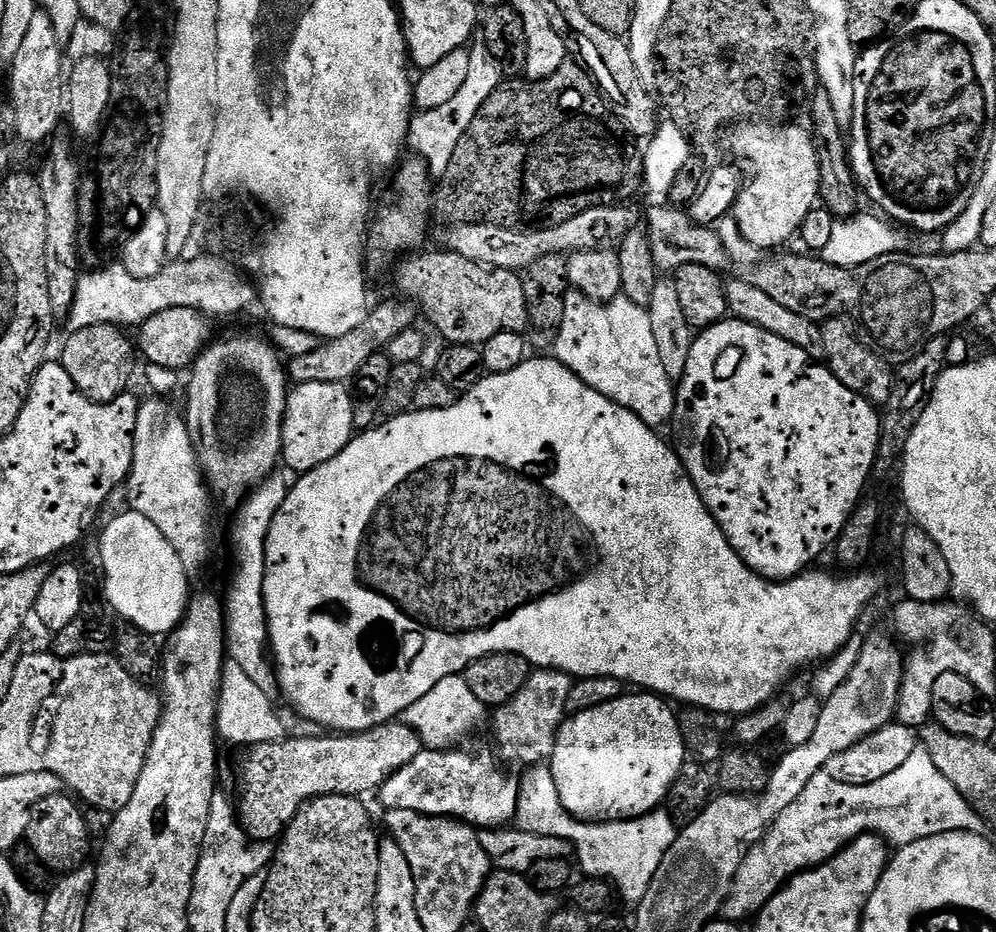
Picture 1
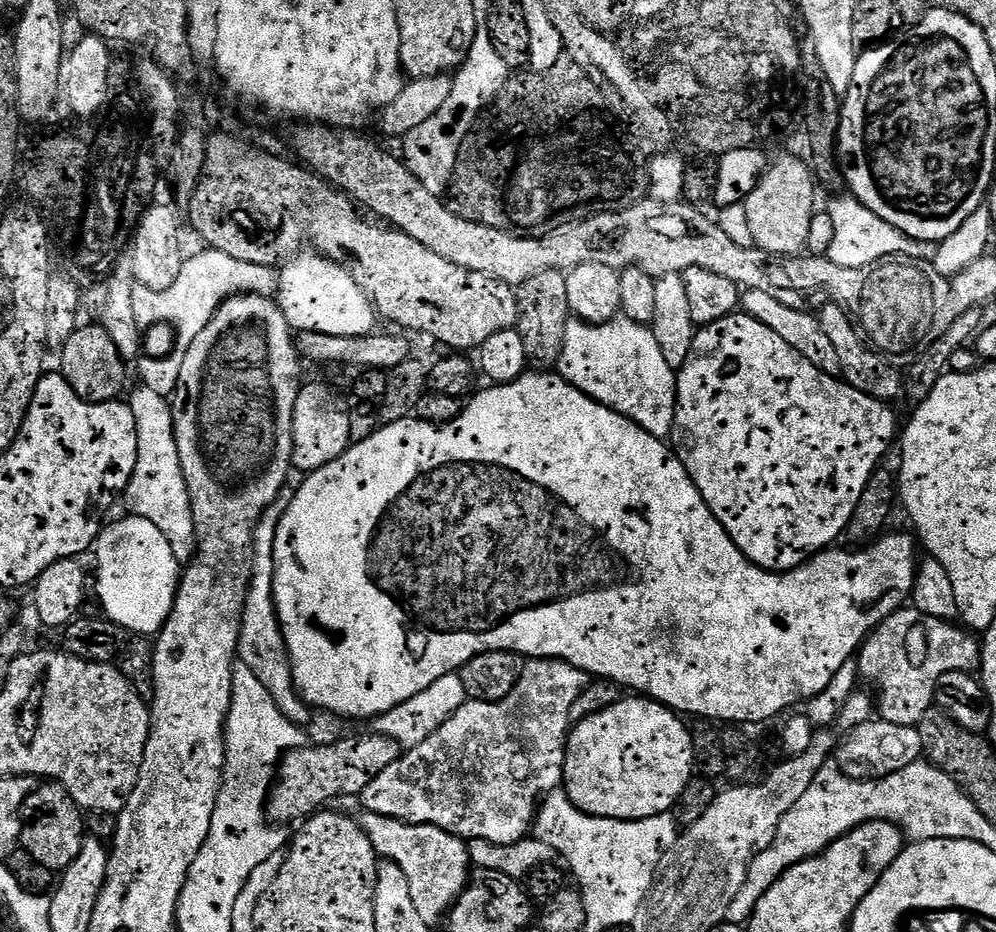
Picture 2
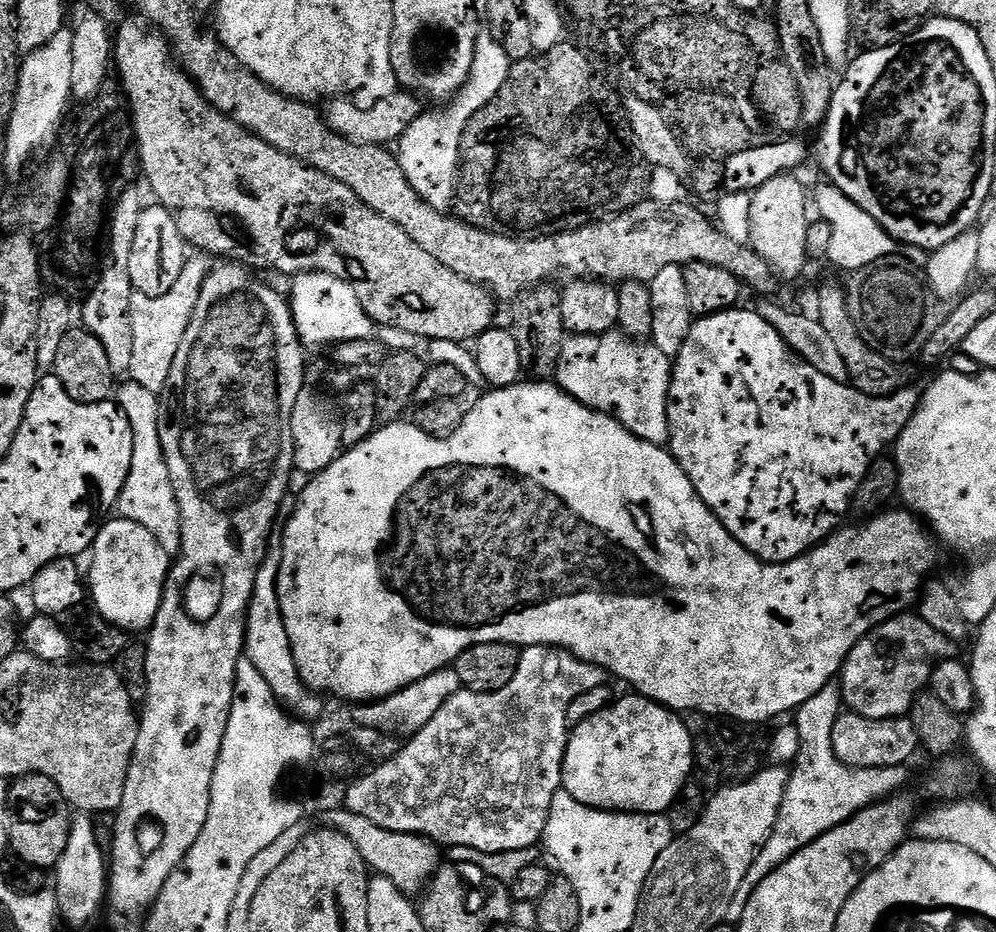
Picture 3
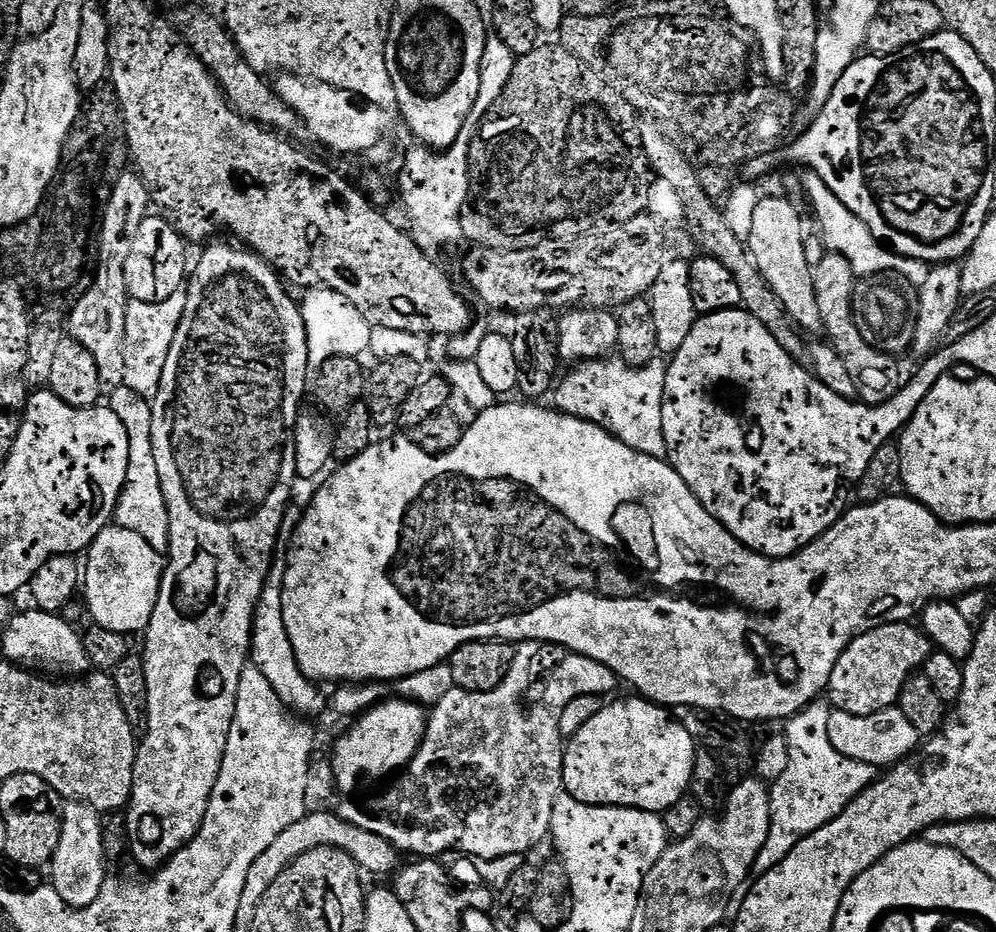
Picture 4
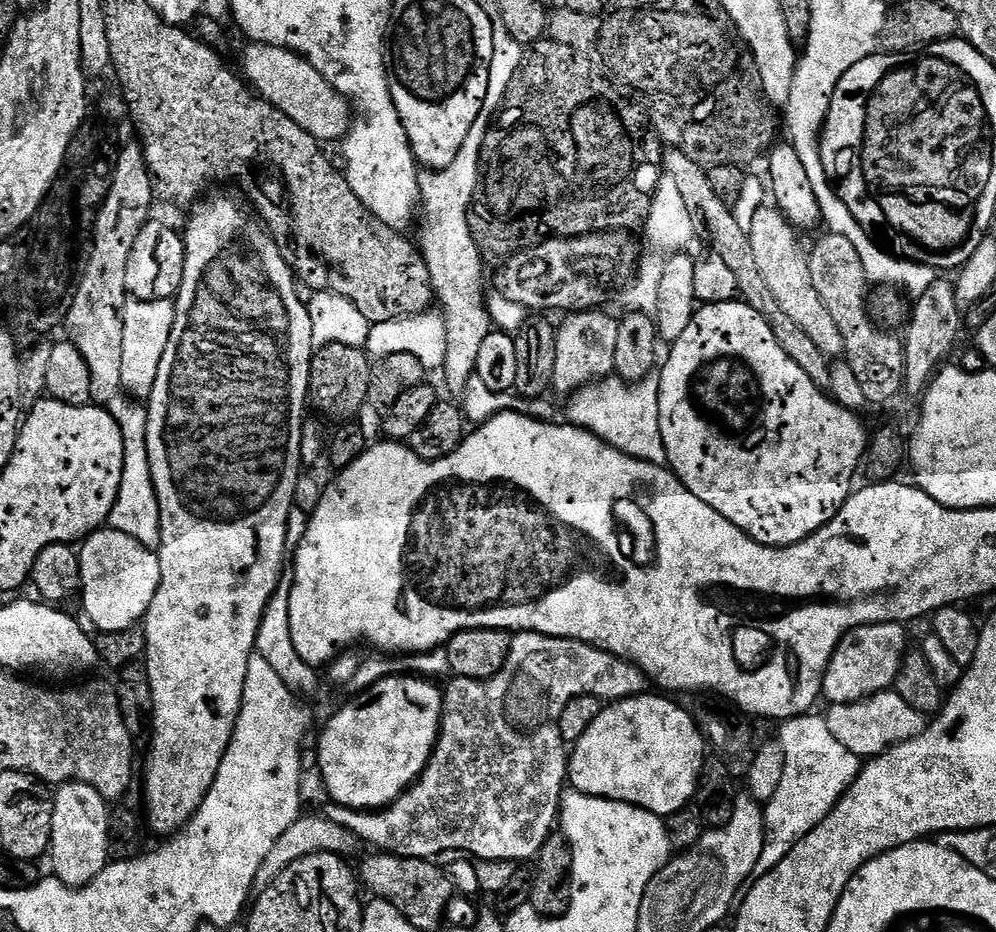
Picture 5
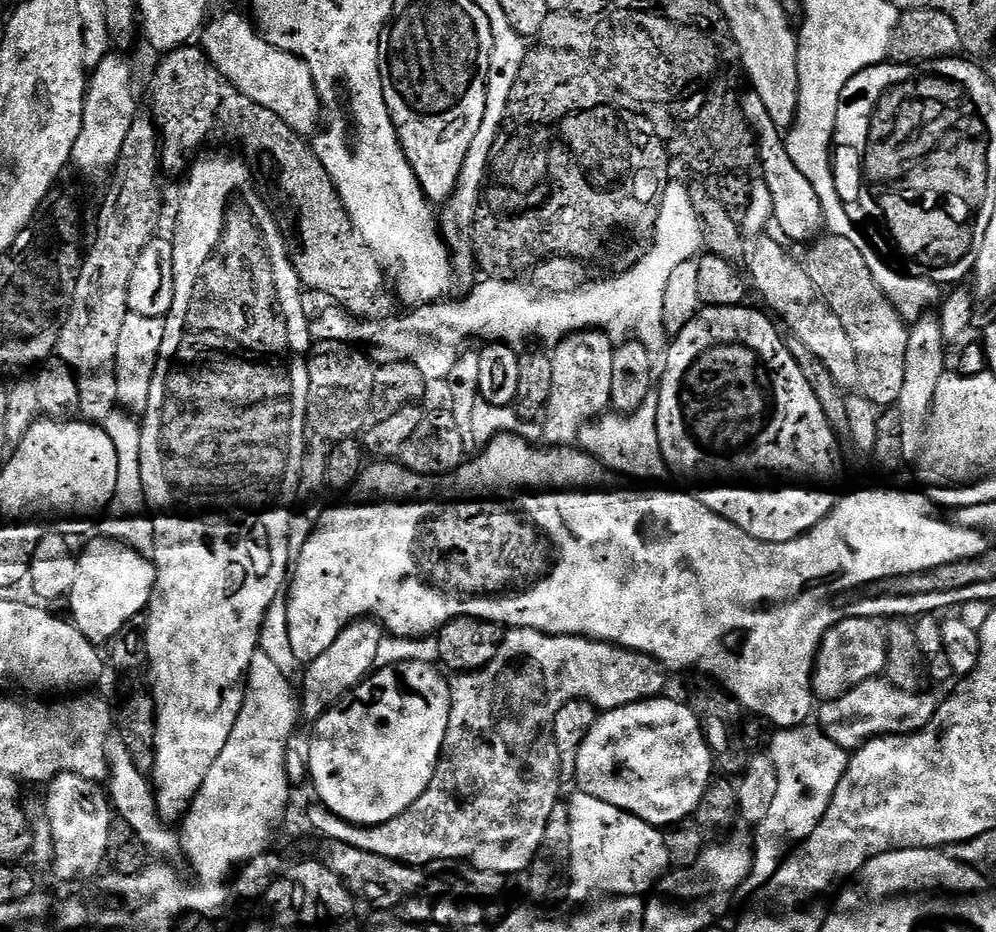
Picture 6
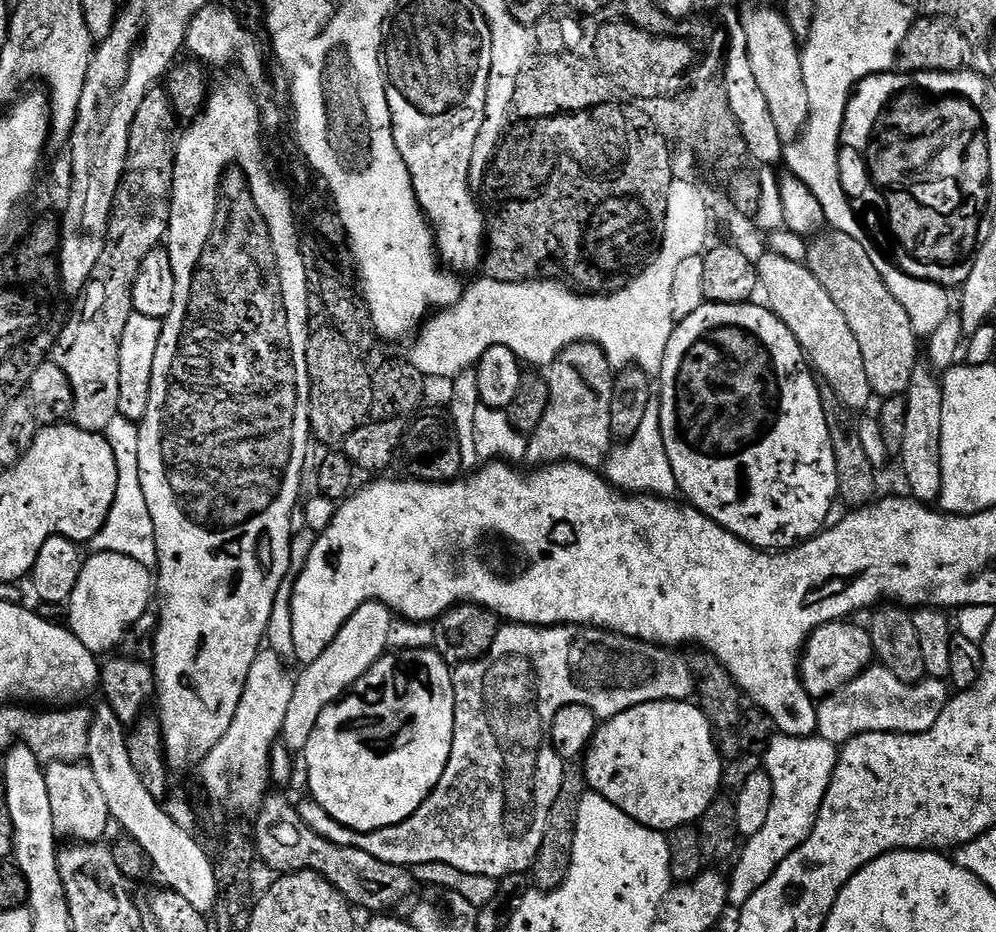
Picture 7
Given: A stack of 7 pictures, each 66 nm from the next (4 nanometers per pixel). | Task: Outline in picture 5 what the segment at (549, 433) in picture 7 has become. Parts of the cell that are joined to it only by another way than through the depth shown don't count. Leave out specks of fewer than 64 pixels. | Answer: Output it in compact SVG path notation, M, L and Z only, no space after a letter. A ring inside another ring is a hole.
M576 310L571 314L565 315L568 316L564 321L559 321L557 330L556 330L556 361L554 362L554 378L552 379L551 391L555 392L564 392L563 394L571 394L579 390L579 388L584 388L588 384L594 384L598 380L602 380L608 377L611 377L614 372L614 350L618 347L618 326L620 325L619 319L614 315L607 316L604 312L580 312L584 310Z

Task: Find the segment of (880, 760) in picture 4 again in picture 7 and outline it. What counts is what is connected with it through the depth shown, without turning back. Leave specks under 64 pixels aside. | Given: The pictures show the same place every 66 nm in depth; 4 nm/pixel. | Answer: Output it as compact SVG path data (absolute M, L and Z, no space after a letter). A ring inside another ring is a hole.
M870 666L858 678L842 686L834 695L819 701L816 709L816 731L826 742L843 746L867 732L905 732L918 734L930 730L938 722L938 714L950 699L949 685L935 678L925 678L916 684L894 678L883 666Z

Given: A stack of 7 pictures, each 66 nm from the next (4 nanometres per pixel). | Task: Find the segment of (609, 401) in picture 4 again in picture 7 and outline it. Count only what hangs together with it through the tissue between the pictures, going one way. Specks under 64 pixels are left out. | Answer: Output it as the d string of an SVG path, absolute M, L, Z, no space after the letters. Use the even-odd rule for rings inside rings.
M652 403L650 410L646 410L646 418L642 418L642 426L638 426L638 434L617 443L608 453L607 468L608 483L625 494L647 494L661 498L672 498L677 495L674 470L670 470L670 458L666 458L666 446L662 442L659 403Z

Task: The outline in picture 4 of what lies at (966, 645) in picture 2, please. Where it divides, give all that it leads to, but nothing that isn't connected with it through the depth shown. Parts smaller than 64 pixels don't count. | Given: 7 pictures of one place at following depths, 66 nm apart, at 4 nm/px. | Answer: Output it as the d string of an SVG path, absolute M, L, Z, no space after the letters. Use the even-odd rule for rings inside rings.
M915 623L883 624L850 642L830 674L827 699L837 712L869 716L897 707L909 680L923 669L934 645Z

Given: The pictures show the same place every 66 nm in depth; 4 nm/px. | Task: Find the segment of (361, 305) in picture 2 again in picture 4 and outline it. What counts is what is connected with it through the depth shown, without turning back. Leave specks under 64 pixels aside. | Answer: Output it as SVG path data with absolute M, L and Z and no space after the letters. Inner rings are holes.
M318 287L309 288L303 293L304 300L300 304L300 312L304 316L304 325L306 326L306 334L308 335L308 358L313 365L319 366L322 362L326 362L335 356L355 356L363 357L369 351L371 346L372 325L366 322L366 318L358 310L358 306L354 306L354 302L350 302L342 294L338 294L332 288Z

